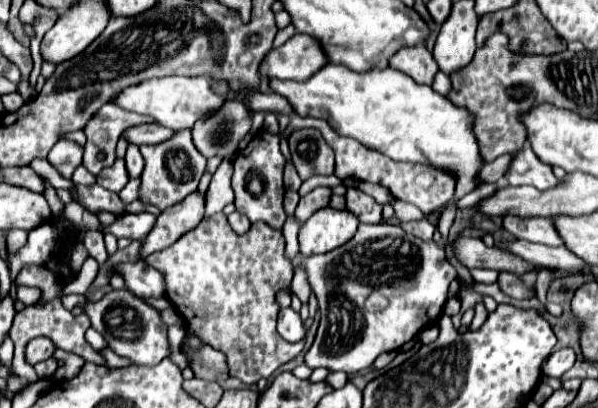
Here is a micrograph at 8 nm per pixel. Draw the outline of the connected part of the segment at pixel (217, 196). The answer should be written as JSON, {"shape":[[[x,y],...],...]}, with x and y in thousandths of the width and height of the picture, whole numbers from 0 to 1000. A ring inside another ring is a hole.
{"shape":[[[378,387],[365,407],[361,426],[355,431],[351,461],[344,471],[341,534],[351,534],[351,529],[371,520],[371,510],[391,490],[391,471],[388,471],[388,456],[385,456],[385,431],[388,431],[388,387]]]}

